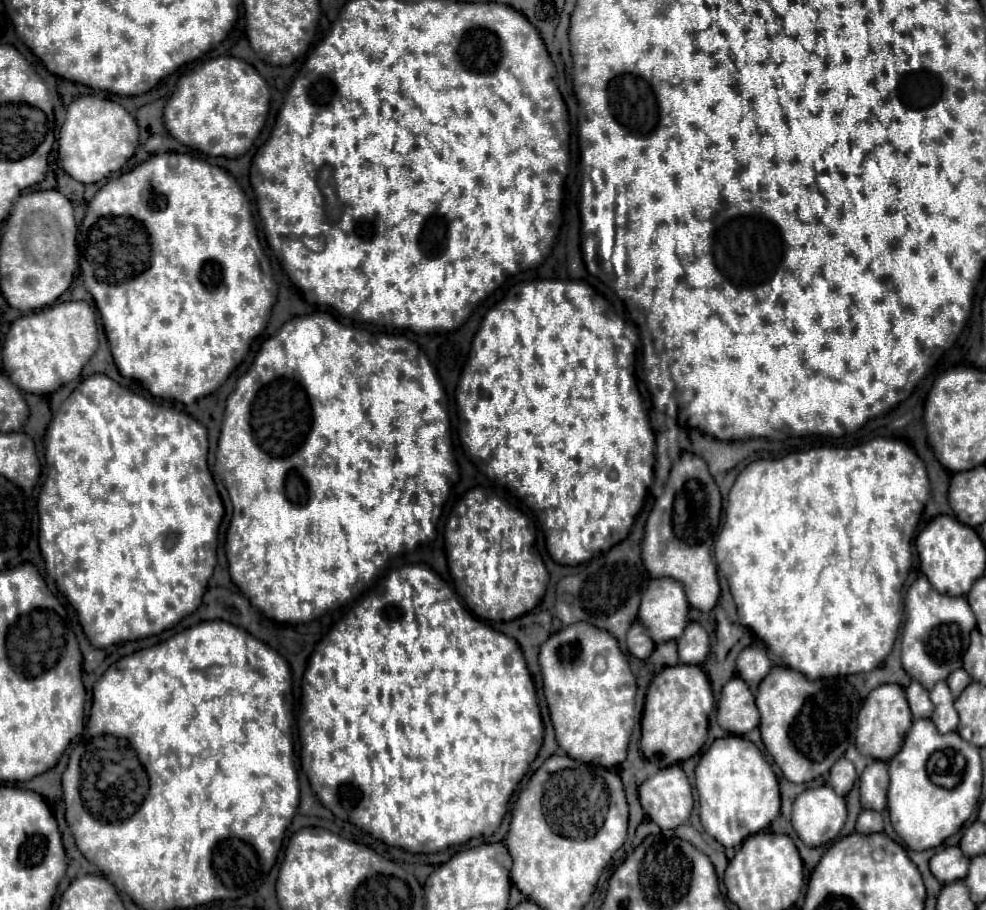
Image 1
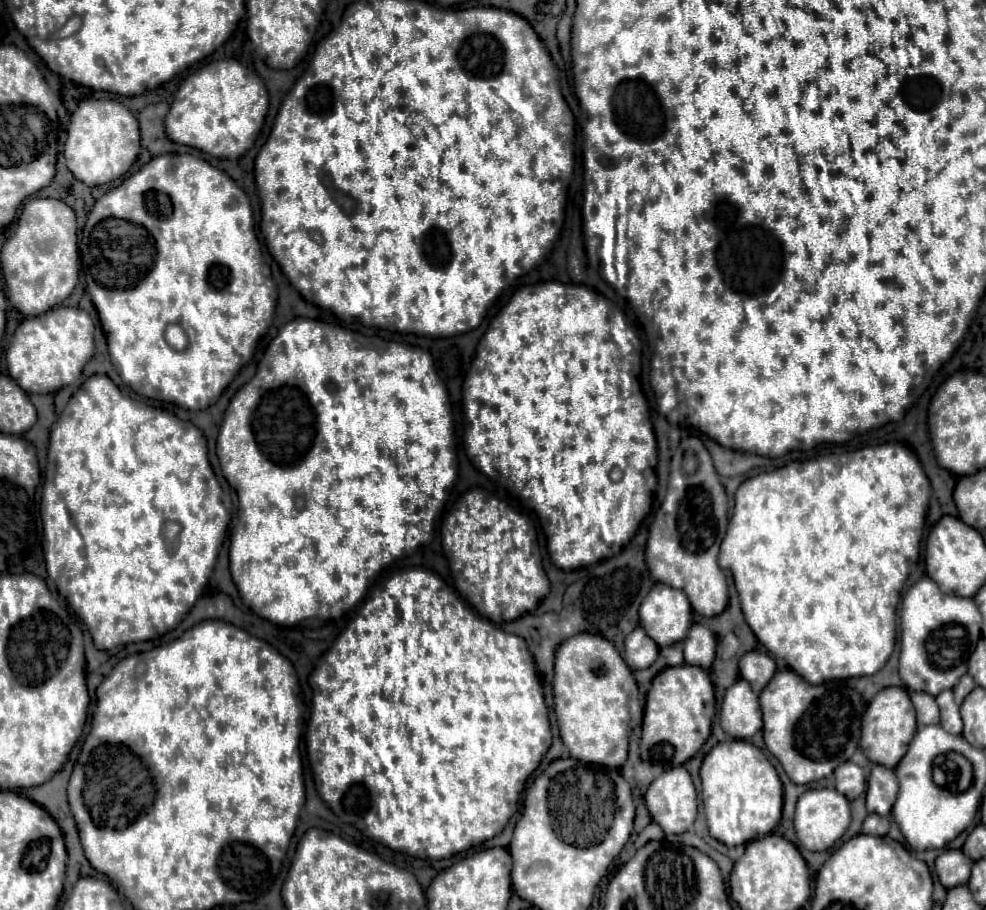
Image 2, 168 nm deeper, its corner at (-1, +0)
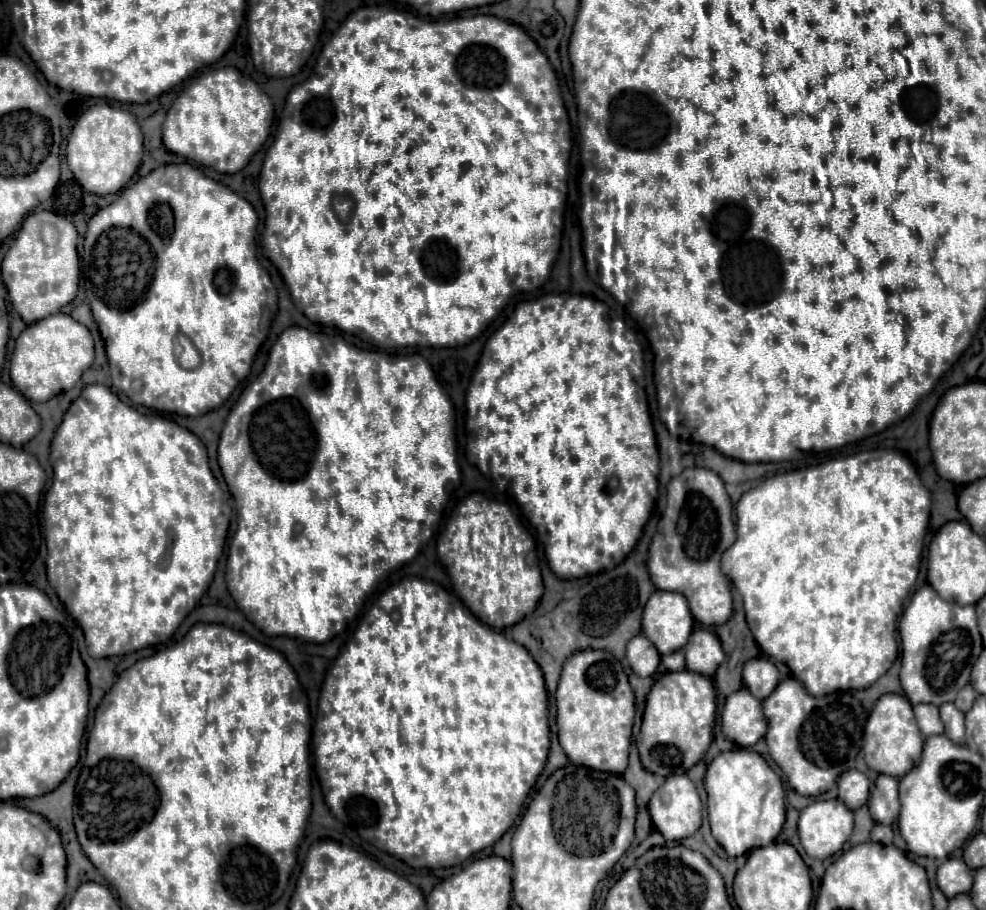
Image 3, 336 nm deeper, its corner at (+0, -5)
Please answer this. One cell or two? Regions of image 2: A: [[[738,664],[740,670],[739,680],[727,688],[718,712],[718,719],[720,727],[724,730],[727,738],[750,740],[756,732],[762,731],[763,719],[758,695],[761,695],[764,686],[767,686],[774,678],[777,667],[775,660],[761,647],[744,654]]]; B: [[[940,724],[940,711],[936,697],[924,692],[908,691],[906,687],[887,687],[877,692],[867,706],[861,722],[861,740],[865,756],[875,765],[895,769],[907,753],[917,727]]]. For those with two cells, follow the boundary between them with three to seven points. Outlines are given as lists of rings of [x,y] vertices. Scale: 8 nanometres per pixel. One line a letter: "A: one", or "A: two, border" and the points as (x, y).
A: two, border (739, 677), (742, 677), (758, 694)
B: two, border (909, 692), (911, 704), (915, 711), (915, 723), (918, 726)

